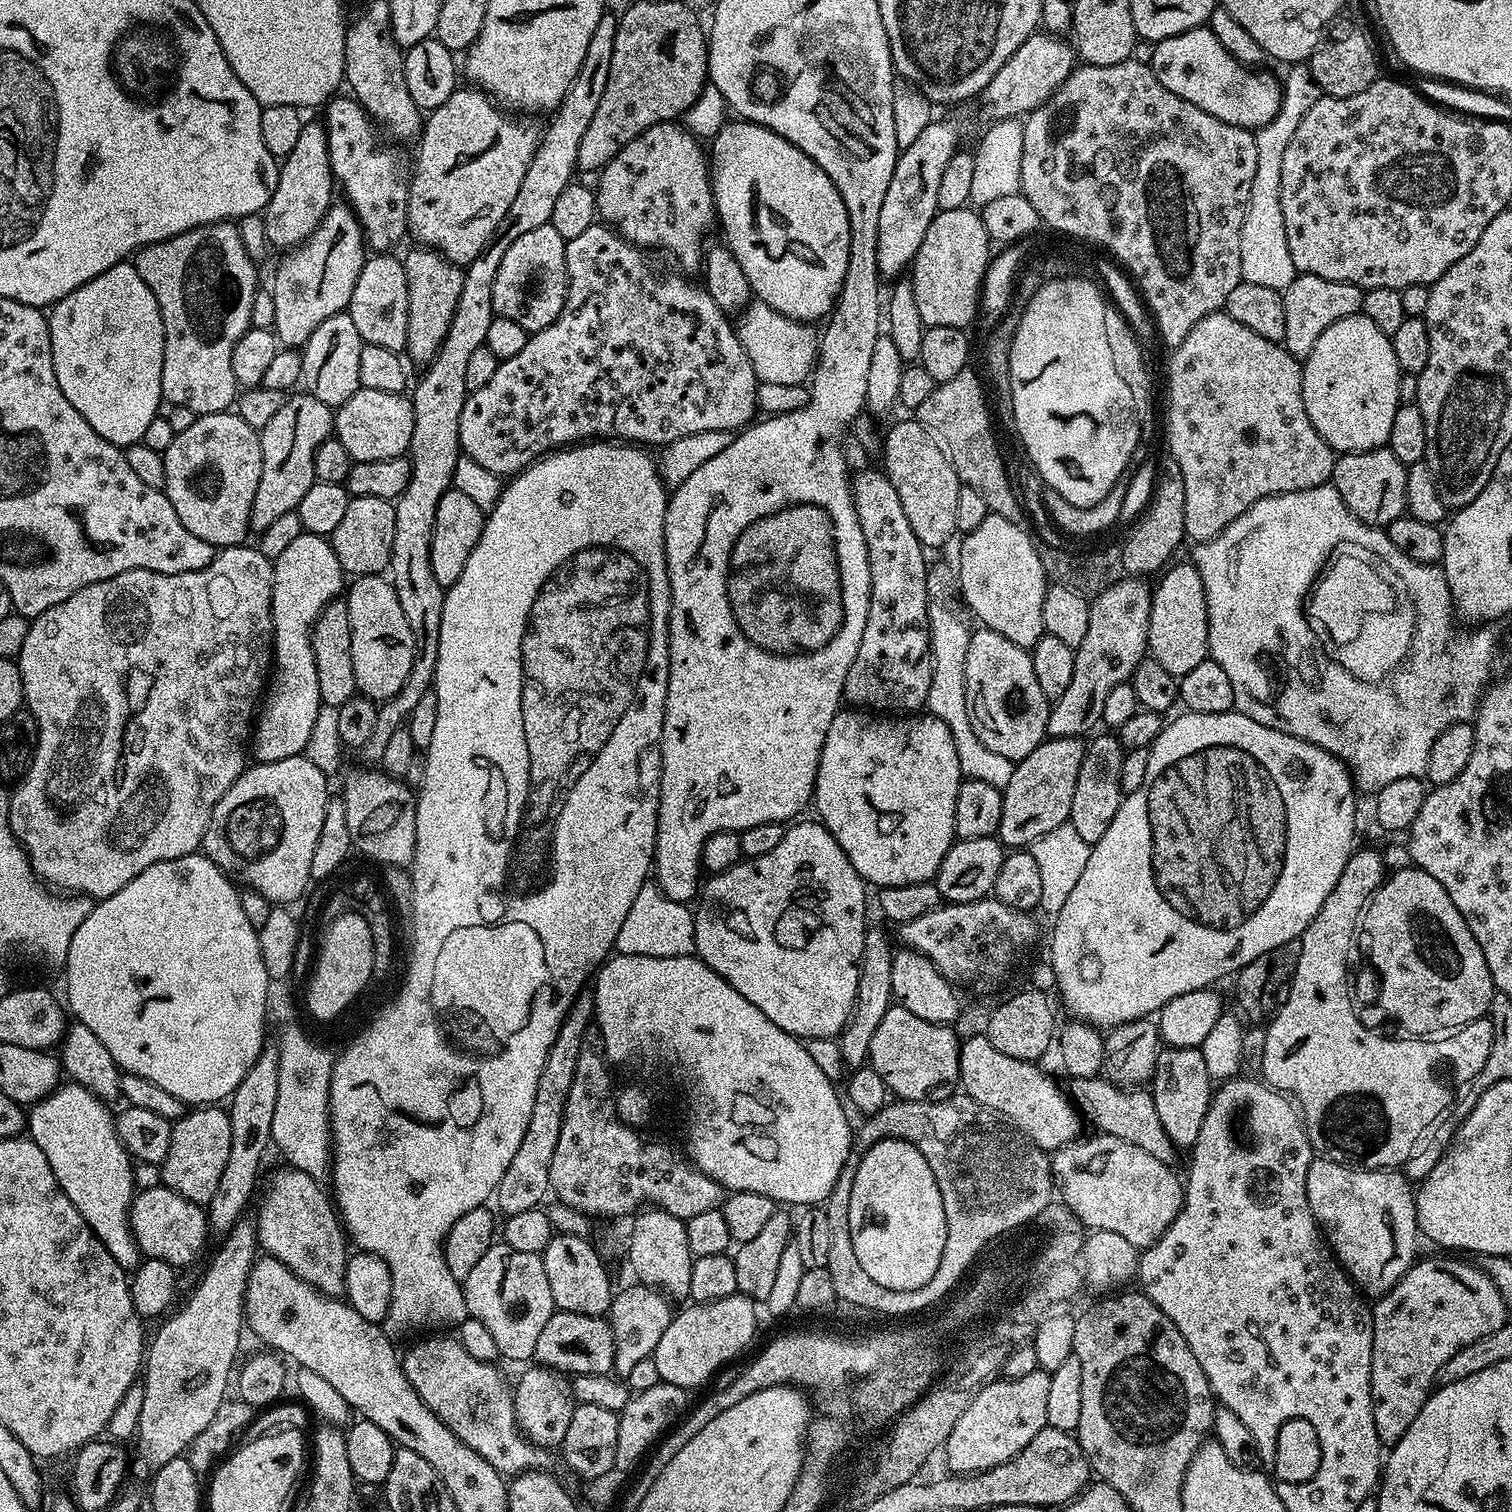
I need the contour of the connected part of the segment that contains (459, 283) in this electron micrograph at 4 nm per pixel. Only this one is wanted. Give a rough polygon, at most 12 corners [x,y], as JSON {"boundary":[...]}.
{"boundary":[[434,248],[403,253],[406,356],[431,364],[465,269]]}

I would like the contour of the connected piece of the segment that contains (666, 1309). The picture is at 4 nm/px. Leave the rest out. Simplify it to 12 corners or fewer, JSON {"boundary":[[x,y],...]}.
{"boundary":[[639,1282],[613,1295],[614,1372],[655,1353],[674,1308]]}

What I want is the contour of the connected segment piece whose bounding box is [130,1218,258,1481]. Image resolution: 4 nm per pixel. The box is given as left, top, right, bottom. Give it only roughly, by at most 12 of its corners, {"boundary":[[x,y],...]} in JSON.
{"boundary":[[242,1218],[147,1345],[131,1473],[226,1399],[258,1259]]}

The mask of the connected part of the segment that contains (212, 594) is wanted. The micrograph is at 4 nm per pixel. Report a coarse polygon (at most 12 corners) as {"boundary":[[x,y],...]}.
{"boundary":[[273,561],[28,625],[8,821],[64,894],[203,845],[270,676]]}

